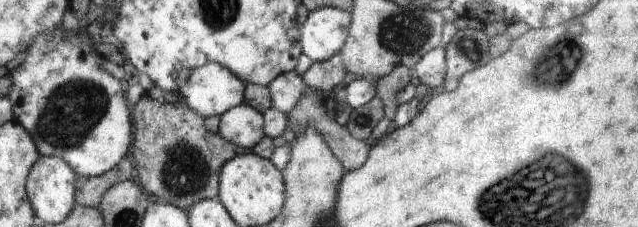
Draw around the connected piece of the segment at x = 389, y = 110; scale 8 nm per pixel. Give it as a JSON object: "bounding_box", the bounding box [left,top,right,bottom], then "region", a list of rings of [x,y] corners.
{"bounding_box":[373,64,414,121],"region":[[[399,64],[389,76],[376,78],[373,81],[376,87],[376,96],[383,102],[384,117],[393,121],[396,116],[397,93],[410,83],[414,68]]]}

